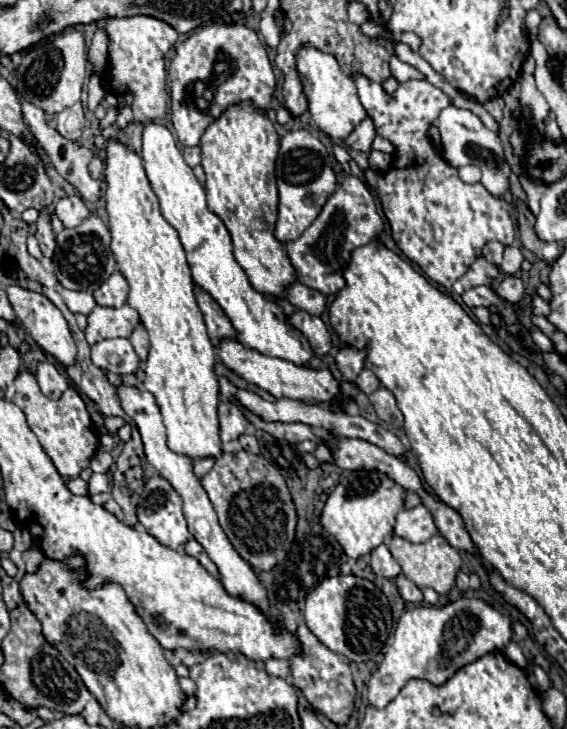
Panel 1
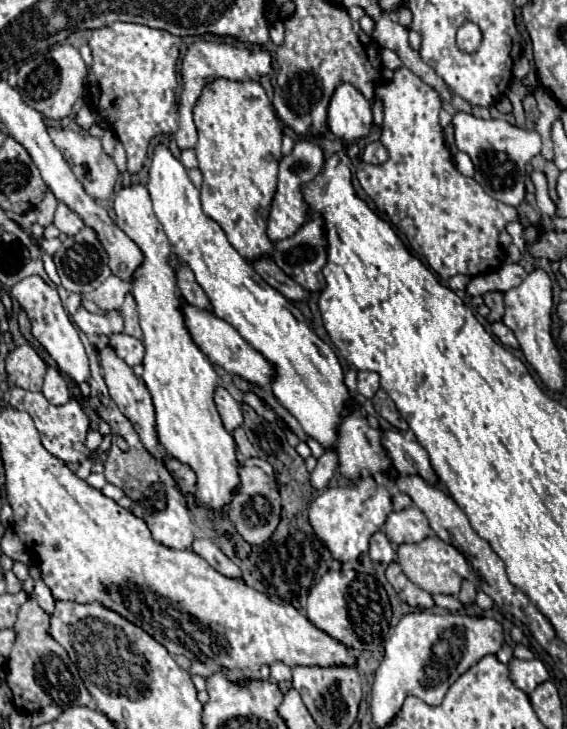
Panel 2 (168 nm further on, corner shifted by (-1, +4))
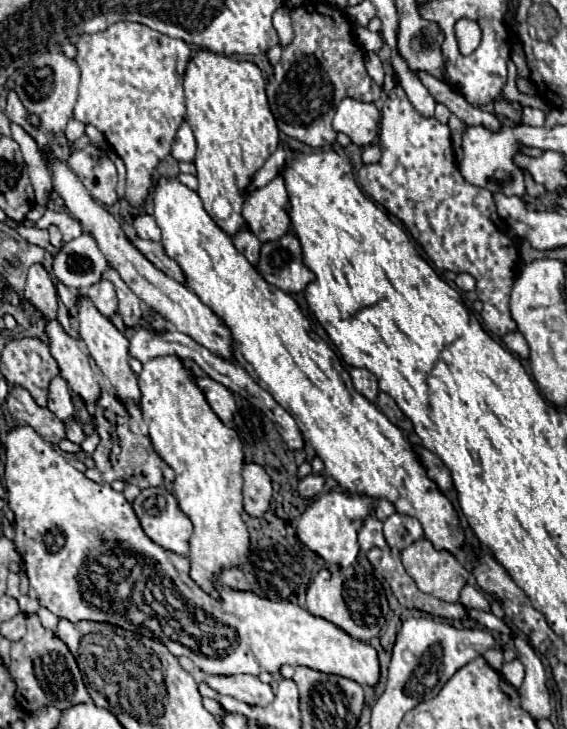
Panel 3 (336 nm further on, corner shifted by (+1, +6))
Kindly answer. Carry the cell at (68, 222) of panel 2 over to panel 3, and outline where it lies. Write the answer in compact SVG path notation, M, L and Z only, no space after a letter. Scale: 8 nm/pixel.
M47 210L47 212L43 214L43 218L35 222L35 228L47 228L49 224L59 226L59 230L61 230L61 234L63 234L63 242L71 242L73 238L77 238L77 236L83 234L81 224L79 224L75 218L71 218L69 214L65 214L65 212Z

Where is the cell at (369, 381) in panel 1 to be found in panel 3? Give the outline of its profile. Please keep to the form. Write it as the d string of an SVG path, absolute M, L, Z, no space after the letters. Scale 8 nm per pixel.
M349 368L353 386L359 394L363 394L369 402L377 400L379 394L379 386L377 386L377 378L367 370L367 368Z

